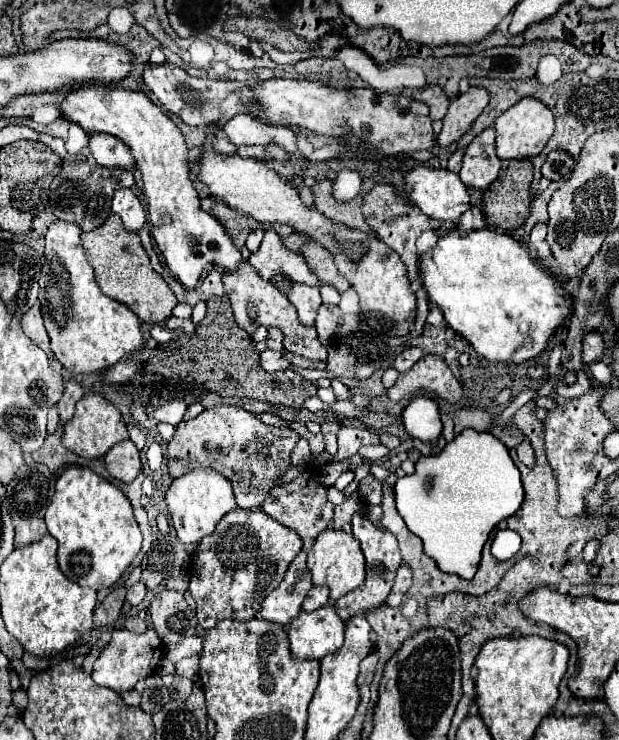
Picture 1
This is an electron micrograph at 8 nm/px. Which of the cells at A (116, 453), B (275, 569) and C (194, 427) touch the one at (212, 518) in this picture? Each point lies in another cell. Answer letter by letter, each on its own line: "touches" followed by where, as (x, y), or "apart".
A: apart
B: touches (215, 526)
C: touches (216, 472)

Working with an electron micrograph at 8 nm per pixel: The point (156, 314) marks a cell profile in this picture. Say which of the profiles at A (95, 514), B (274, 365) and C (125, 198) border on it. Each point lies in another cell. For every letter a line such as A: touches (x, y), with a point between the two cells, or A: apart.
A: apart
B: apart
C: touches (123, 224)

